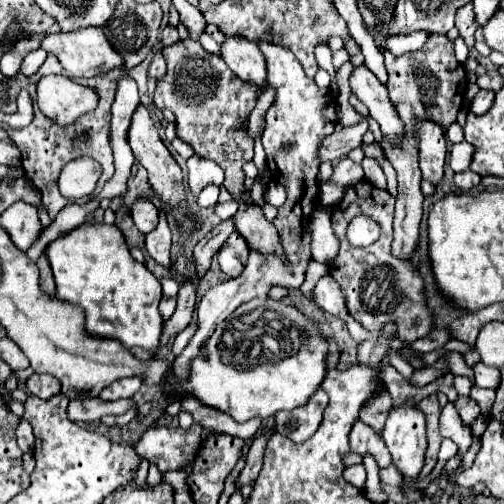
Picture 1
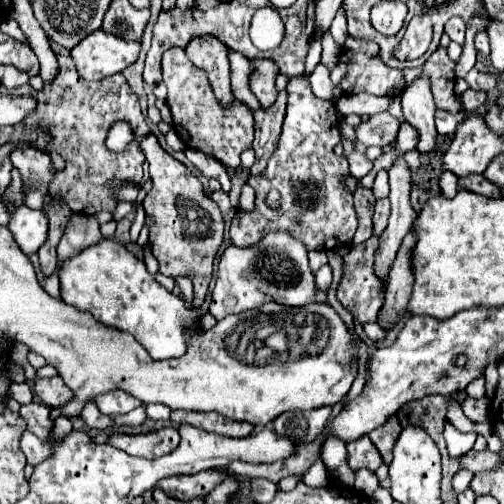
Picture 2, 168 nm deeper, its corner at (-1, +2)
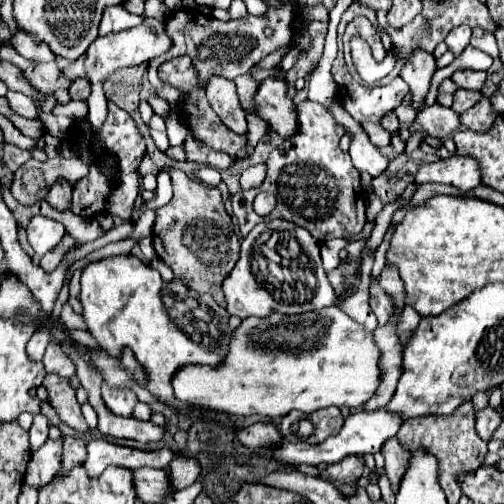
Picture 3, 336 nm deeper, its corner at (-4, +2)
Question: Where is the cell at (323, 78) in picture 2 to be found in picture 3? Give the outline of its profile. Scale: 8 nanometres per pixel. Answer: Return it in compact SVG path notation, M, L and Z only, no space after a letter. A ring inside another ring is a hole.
M335 104L331 108L331 114L337 118L337 122L341 122L345 126L347 132L351 132L353 140L351 140L351 148L349 154L353 158L353 166L359 172L369 172L371 176L379 176L385 172L385 168L389 166L389 158L385 154L381 154L379 148L375 148L369 142L369 136L365 134L365 130L347 114L347 110L343 108L343 104Z

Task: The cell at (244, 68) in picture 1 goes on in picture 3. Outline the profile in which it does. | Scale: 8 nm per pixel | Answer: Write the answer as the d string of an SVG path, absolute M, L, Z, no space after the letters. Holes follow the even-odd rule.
M267 78L259 86L259 94L255 94L255 108L263 120L283 138L291 138L297 128L297 106L287 96L287 84L275 78Z

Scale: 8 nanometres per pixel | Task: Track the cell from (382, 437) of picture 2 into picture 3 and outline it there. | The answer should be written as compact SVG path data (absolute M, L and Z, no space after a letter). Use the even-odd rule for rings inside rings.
M391 438L383 444L383 456L385 456L385 472L389 476L389 482L391 482L391 490L397 492L399 490L399 482L409 466L409 460L411 460L411 454L407 454L407 450L403 450L397 442L397 438Z

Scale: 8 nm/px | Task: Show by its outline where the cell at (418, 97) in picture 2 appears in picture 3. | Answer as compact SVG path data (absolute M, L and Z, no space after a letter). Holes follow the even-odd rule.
M417 46L411 52L411 58L405 62L405 66L403 66L401 74L399 74L409 84L411 92L413 92L413 102L411 104L417 110L423 106L423 98L429 92L429 84L431 84L433 72L435 72L435 58L433 58L433 54L429 54L421 46Z

